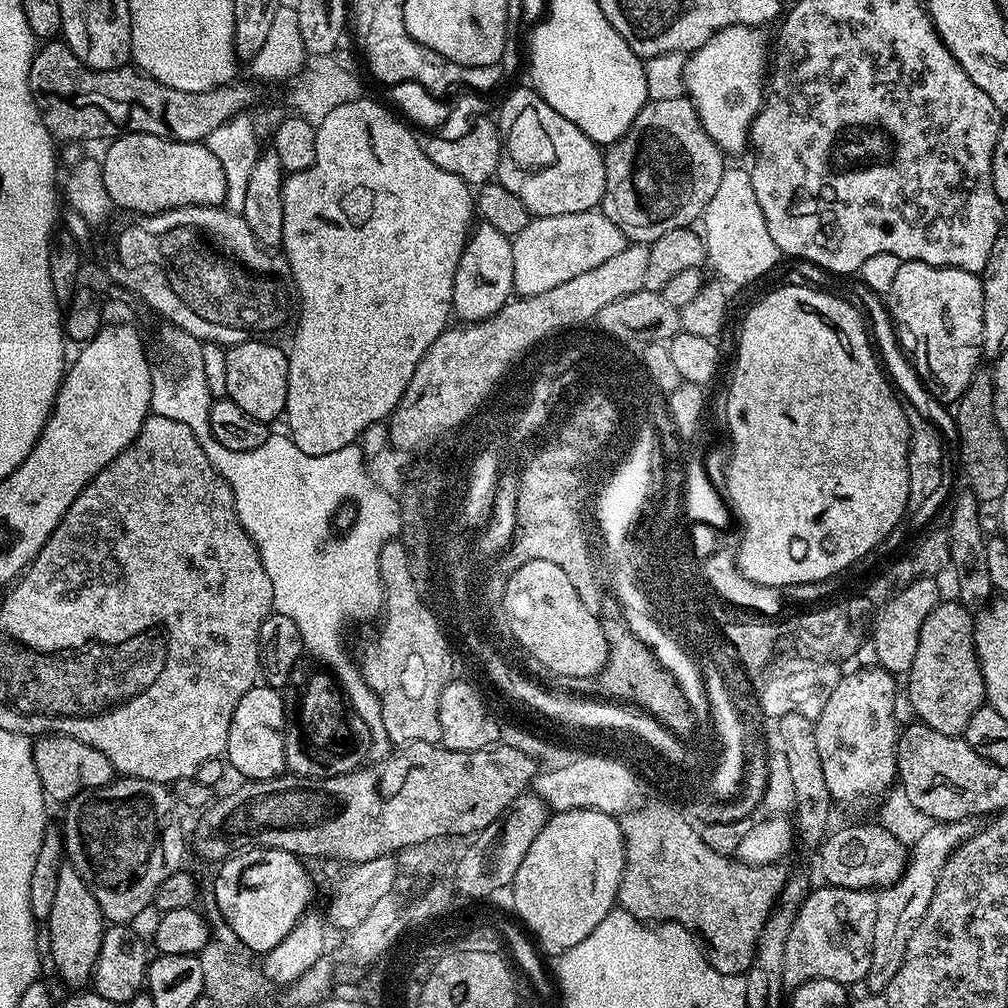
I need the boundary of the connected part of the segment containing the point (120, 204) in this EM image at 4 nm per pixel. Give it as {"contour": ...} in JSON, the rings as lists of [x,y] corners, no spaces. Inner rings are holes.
{"contour":[[[125,132],[115,137],[112,144],[102,155],[102,176],[105,179],[106,191],[110,194],[113,205],[117,209],[125,208],[132,214],[151,214],[169,212],[171,208],[187,208],[189,206],[220,206],[225,203],[226,173],[221,162],[208,149],[207,143],[178,142],[167,140],[145,132]]]}

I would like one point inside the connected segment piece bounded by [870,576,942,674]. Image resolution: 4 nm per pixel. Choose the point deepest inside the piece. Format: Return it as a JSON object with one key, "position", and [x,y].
{"position":[895,632]}

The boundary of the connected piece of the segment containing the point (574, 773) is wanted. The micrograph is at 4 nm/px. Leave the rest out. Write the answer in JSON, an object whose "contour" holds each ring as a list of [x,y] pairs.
{"contour":[[[591,758],[583,762],[574,761],[561,768],[549,768],[537,771],[532,778],[531,791],[549,805],[553,813],[574,810],[575,808],[595,808],[599,812],[623,814],[637,803],[637,773],[629,765],[622,765],[620,761],[611,761],[603,758]]]}

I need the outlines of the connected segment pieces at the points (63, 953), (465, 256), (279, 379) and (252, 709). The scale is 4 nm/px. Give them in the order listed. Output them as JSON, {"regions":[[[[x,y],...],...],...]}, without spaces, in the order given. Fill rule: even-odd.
{"regions":[[[[71,866],[61,867],[58,874],[58,887],[56,887],[54,893],[54,906],[50,906],[46,927],[48,927],[48,948],[46,944],[46,952],[47,955],[48,952],[52,955],[53,966],[60,971],[61,978],[72,987],[69,989],[83,989],[91,981],[92,971],[96,968],[98,954],[102,950],[102,942],[104,941],[106,921],[98,902],[94,898],[94,894],[90,894],[86,882],[82,882],[80,875]]],[[[483,222],[475,225],[474,231],[469,235],[468,241],[464,243],[464,249],[462,250],[462,258],[458,262],[458,270],[454,274],[454,294],[452,295],[452,310],[458,317],[461,316],[461,321],[475,322],[478,320],[485,320],[490,318],[494,314],[498,314],[498,310],[502,310],[502,306],[513,299],[514,296],[514,254],[512,253],[512,241],[509,236],[502,234],[502,230],[494,230],[494,226],[485,224]]],[[[264,338],[244,340],[231,345],[226,351],[226,390],[227,399],[233,400],[250,418],[265,422],[283,413],[288,393],[288,353],[282,347]]],[[[257,686],[246,690],[234,706],[234,718],[230,718],[230,734],[226,760],[245,781],[269,780],[285,775],[284,767],[284,700],[277,689]],[[232,763],[232,764],[231,764]]]]}

